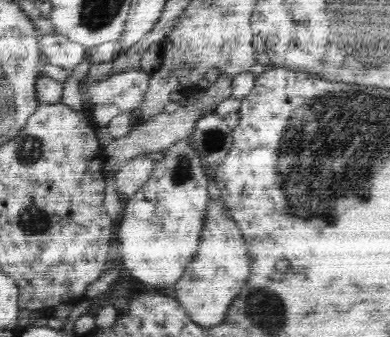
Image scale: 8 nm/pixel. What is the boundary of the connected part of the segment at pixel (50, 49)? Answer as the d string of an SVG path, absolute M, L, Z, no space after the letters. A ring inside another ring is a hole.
M57 31L46 36L42 34L39 42L43 51L42 63L60 66L68 71L81 64L88 52L82 44L72 42Z

